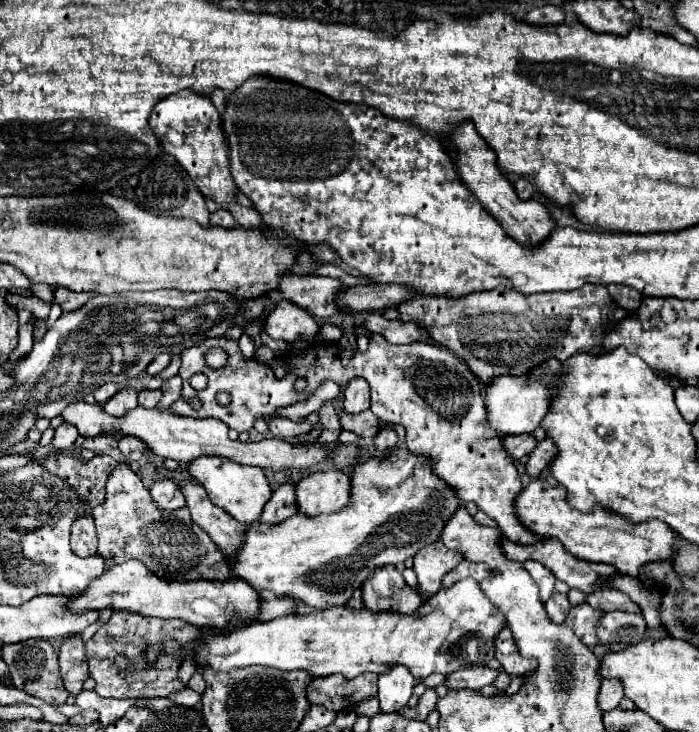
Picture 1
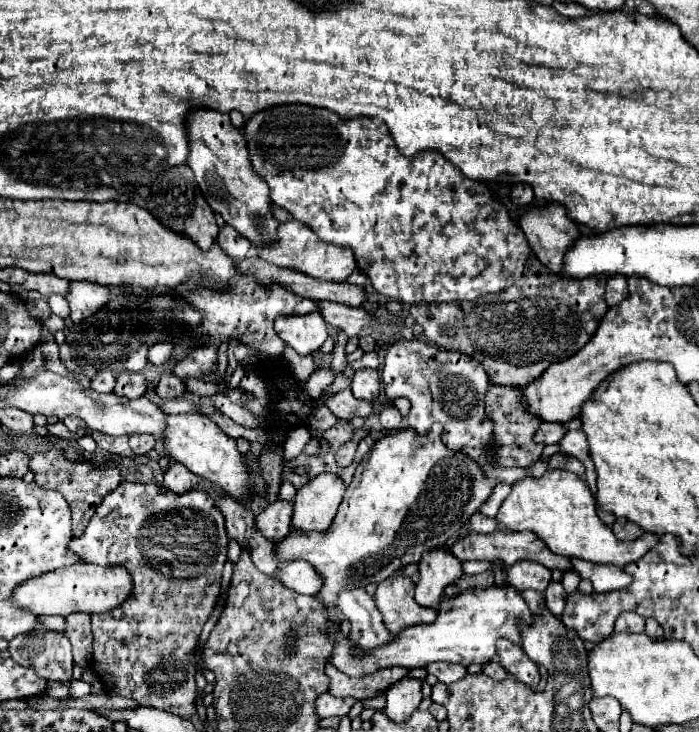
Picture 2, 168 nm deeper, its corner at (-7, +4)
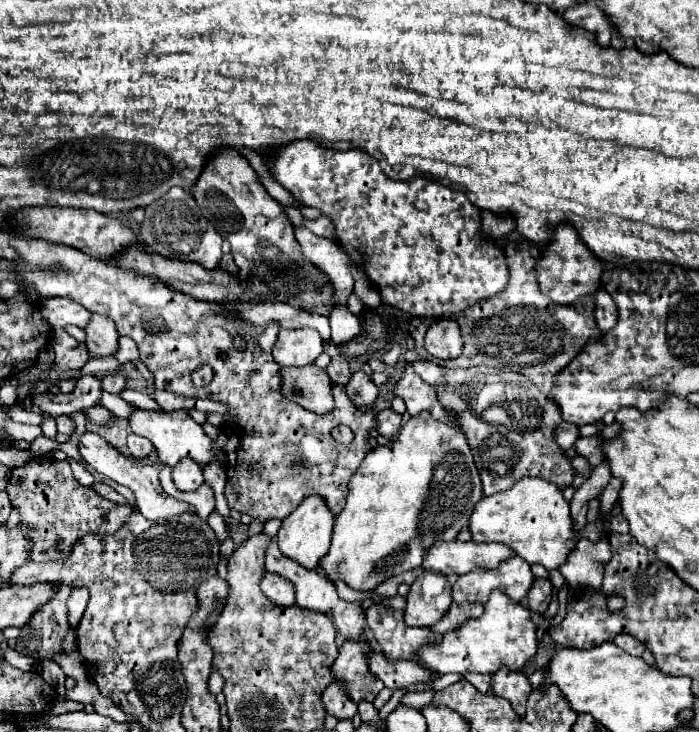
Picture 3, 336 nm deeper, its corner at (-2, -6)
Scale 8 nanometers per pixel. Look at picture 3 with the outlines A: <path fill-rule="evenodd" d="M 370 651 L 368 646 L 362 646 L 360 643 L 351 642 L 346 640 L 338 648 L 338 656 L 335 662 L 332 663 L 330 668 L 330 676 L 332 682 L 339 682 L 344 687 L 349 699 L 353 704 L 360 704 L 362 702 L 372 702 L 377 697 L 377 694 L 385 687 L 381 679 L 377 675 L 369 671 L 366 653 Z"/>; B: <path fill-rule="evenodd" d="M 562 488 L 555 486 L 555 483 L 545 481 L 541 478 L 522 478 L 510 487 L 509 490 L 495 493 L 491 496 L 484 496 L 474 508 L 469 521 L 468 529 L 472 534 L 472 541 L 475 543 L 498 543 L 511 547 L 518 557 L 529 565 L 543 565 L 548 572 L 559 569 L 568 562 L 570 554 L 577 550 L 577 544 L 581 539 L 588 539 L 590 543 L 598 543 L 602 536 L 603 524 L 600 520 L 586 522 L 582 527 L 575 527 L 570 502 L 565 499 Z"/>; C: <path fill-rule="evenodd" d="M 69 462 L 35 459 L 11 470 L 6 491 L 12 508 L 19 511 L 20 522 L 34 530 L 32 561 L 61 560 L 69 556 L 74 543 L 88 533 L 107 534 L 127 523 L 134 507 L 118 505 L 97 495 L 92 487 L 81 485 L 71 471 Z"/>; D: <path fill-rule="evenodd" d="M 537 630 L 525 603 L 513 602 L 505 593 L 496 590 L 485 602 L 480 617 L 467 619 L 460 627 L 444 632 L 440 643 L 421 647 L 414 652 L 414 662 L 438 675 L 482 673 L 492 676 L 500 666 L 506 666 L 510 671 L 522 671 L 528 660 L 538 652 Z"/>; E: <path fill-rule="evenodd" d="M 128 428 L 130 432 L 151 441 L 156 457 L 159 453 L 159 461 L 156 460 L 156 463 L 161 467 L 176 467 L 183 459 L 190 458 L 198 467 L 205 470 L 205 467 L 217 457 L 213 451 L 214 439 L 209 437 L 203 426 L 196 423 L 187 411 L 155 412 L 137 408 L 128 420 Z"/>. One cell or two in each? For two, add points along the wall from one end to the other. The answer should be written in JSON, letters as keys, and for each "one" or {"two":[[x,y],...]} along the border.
{"A":"one","B":"one","C":"one","D":"one","E":"one"}

